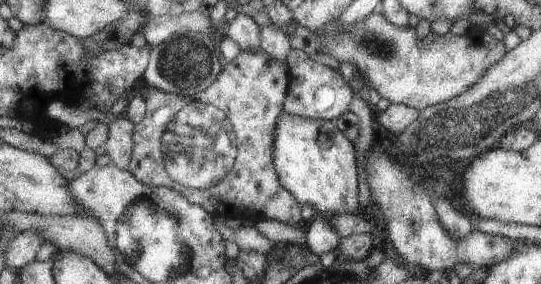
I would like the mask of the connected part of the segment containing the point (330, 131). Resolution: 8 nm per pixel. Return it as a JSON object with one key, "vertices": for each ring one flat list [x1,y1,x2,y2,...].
{"vertices":[[281,113,275,121,273,133,273,153,275,173,283,189,286,189,300,204,309,205,315,215,323,213,356,213,360,211,357,205,357,169,355,169,355,154,353,145,343,137,339,129,333,127,331,120,301,119,295,115]]}

